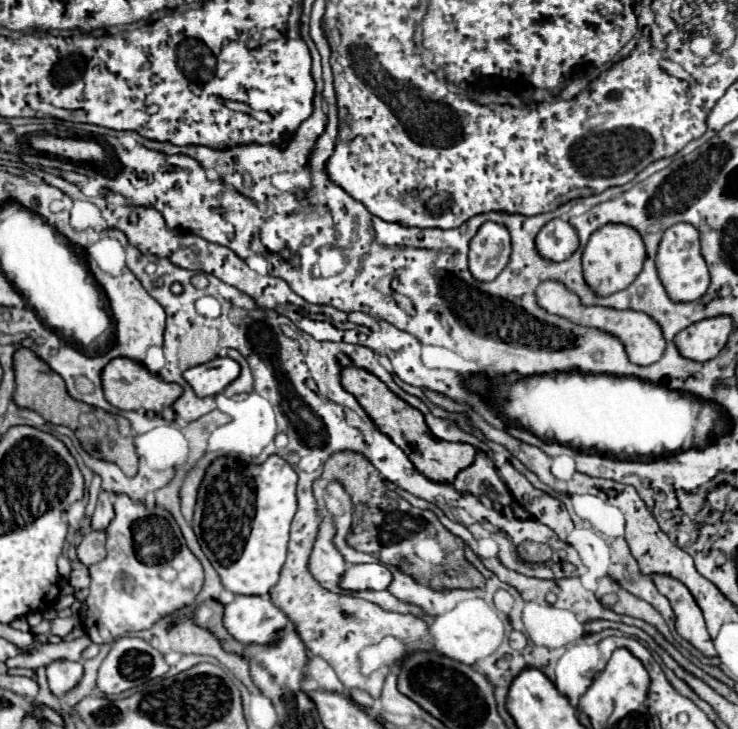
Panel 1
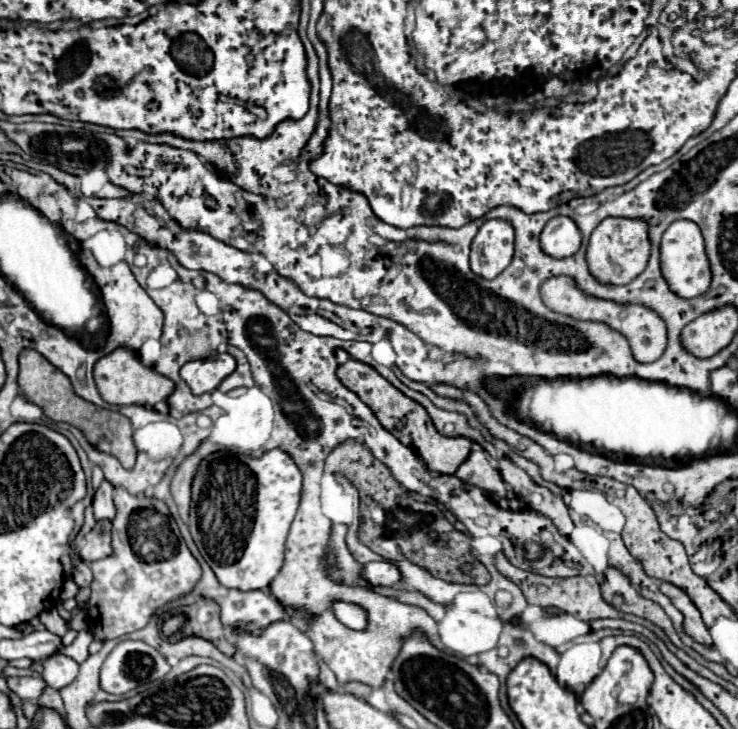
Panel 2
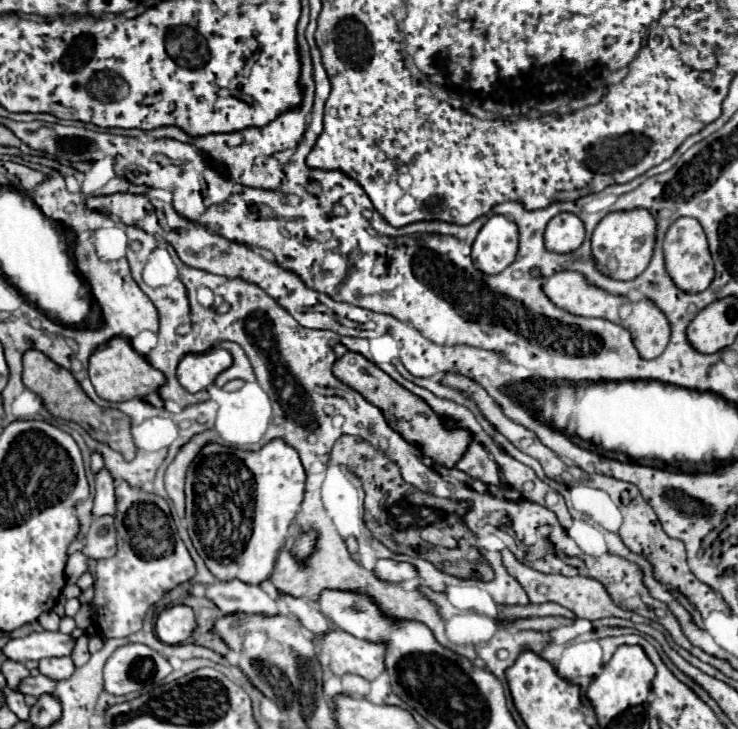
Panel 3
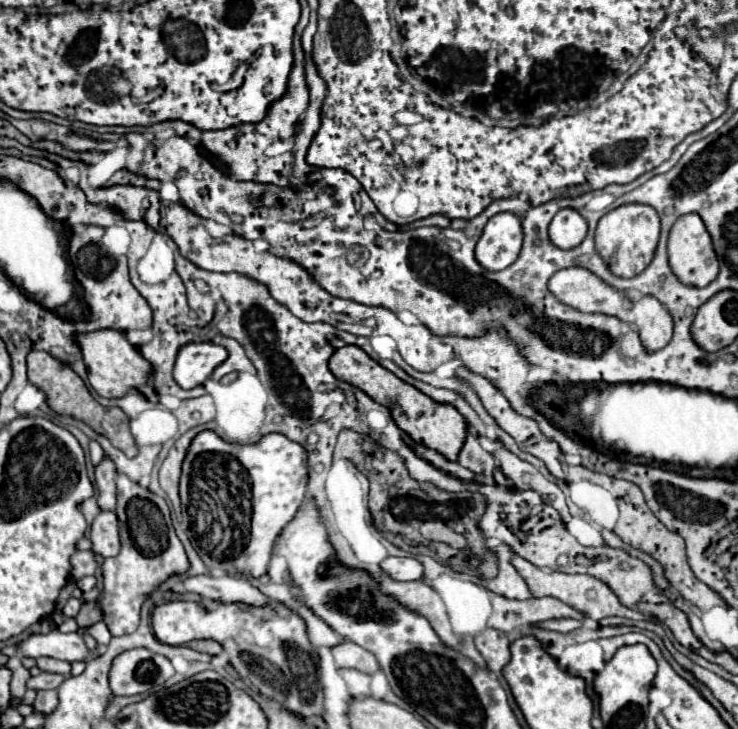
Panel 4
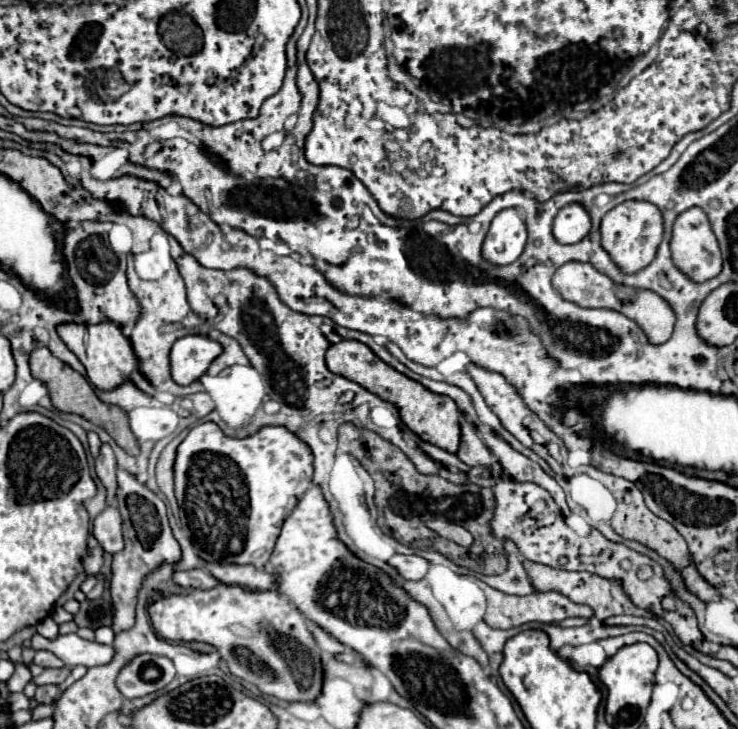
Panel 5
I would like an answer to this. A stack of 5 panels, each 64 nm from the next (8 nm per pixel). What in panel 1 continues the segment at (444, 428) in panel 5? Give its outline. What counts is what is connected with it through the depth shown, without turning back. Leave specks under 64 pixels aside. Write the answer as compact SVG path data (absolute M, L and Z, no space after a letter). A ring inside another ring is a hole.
M348 366L342 368L342 386L356 396L356 400L362 404L362 408L368 412L368 416L374 420L374 424L384 432L386 436L392 438L394 444L398 444L412 464L430 480L434 482L454 482L456 474L472 464L476 456L476 448L472 444L464 442L446 442L430 434L430 428L424 420L424 414L410 404L406 404L402 398L398 398L380 378L376 378L372 372L358 368L358 366Z

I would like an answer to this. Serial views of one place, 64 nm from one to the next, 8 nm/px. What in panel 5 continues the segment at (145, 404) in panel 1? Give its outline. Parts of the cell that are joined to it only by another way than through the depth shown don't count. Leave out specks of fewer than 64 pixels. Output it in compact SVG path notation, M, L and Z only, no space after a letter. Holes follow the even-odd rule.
M110 320L100 324L58 324L56 332L62 342L76 354L76 358L86 366L88 380L100 390L112 390L124 380L130 380L132 370L138 368L138 360L130 342L122 334L120 326Z

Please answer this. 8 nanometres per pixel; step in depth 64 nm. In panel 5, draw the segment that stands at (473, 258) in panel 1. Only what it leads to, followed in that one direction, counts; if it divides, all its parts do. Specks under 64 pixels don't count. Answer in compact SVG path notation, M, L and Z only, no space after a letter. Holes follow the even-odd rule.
M500 210L490 224L490 230L482 246L482 254L490 264L512 264L522 254L526 238L528 230L518 210Z

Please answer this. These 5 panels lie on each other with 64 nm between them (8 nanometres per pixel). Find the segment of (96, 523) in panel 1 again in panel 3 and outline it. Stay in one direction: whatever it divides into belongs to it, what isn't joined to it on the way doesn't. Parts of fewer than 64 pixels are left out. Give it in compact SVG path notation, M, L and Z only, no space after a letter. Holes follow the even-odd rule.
M102 468L96 474L96 496L94 496L94 516L106 516L116 512L116 498L114 498L114 478L112 474Z

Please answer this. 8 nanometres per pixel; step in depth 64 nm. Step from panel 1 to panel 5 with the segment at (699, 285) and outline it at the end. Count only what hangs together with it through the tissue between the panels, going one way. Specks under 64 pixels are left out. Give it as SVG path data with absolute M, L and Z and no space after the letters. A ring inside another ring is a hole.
M698 206L684 210L676 218L674 230L672 230L672 240L670 240L670 250L672 250L674 264L694 282L706 282L706 280L710 280L722 272L722 256L720 256L718 240L710 228L706 212Z

